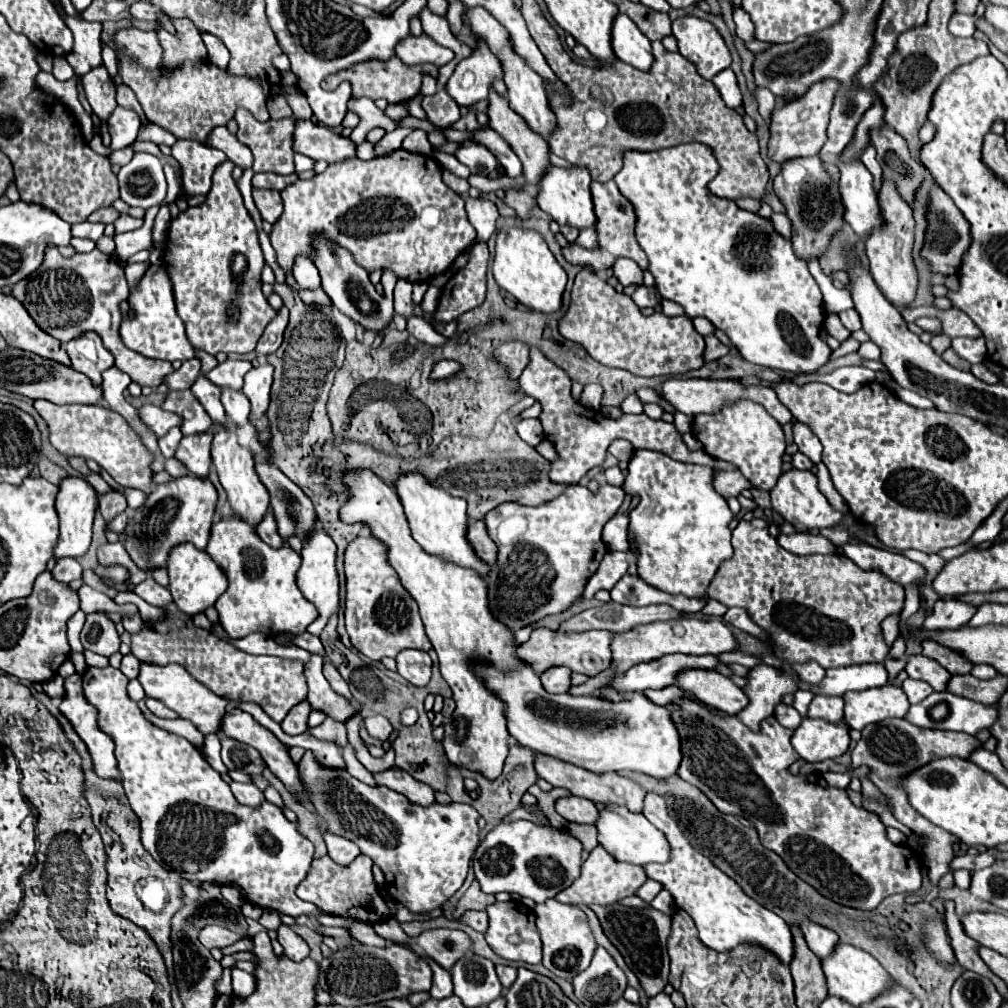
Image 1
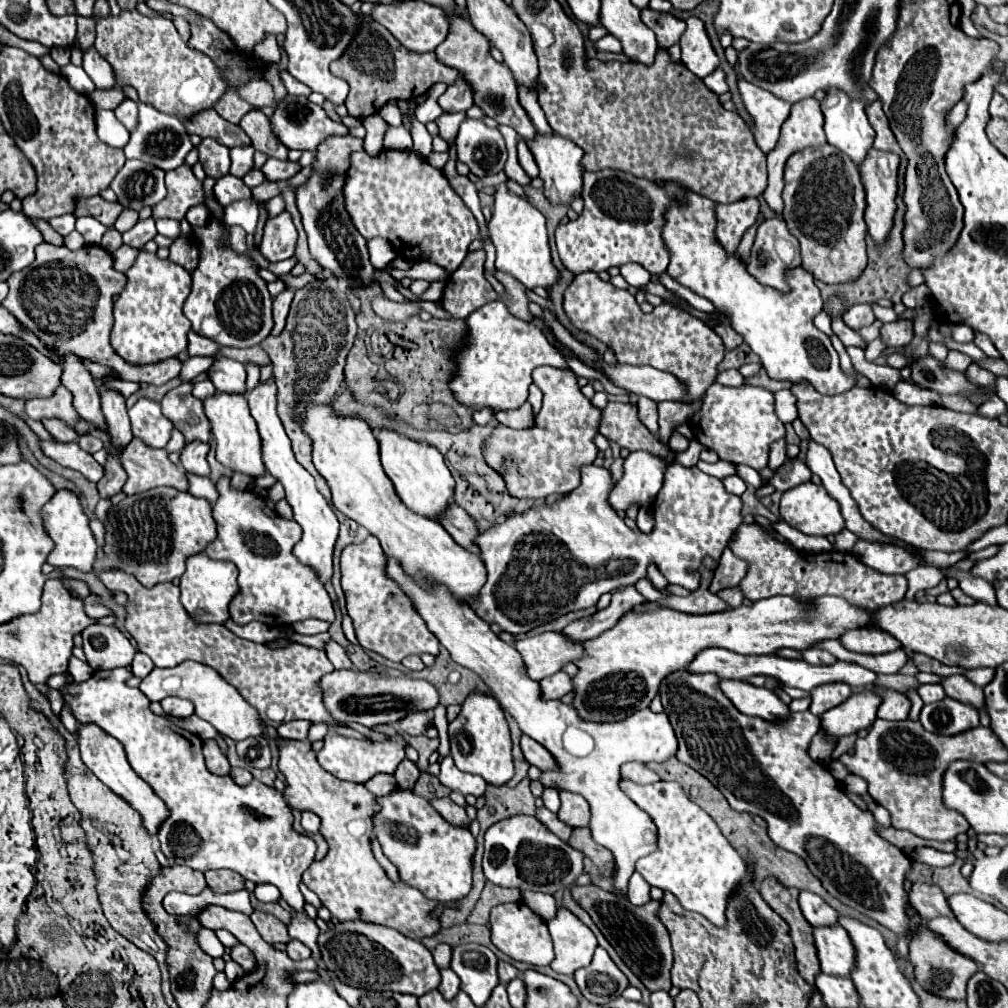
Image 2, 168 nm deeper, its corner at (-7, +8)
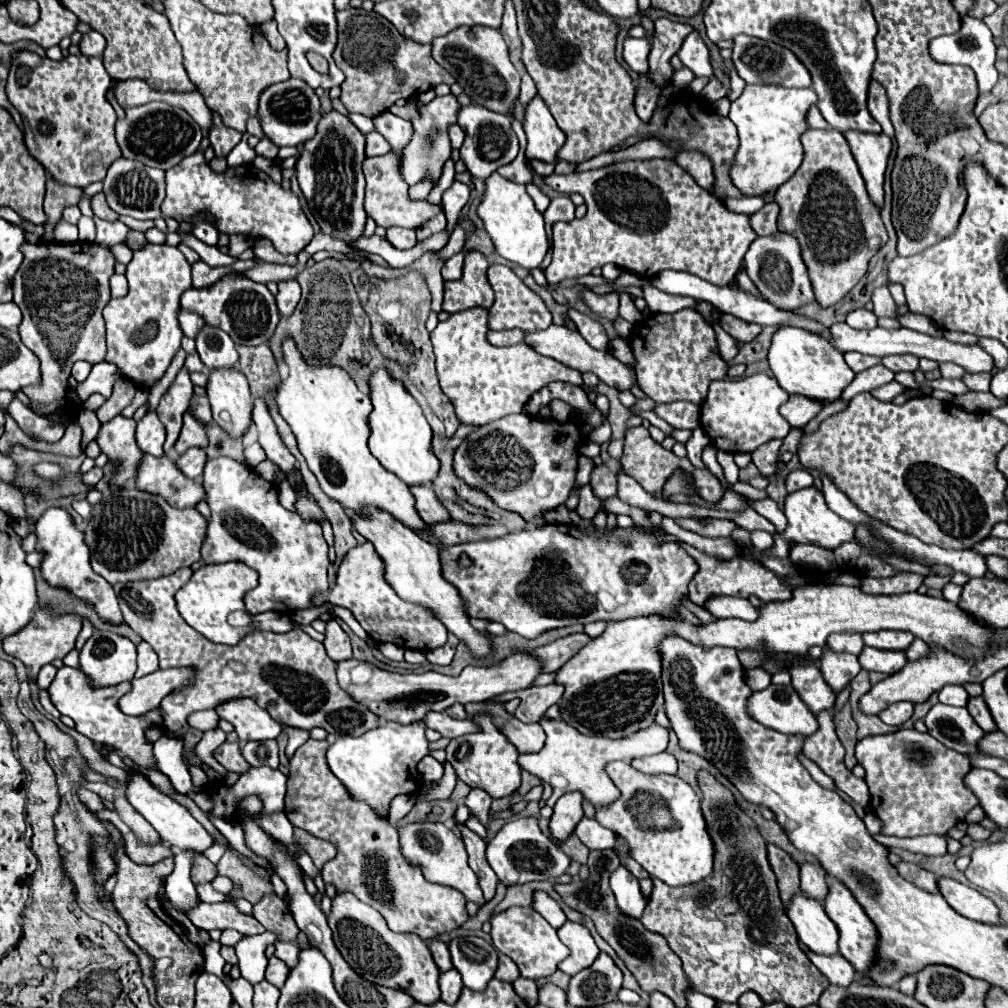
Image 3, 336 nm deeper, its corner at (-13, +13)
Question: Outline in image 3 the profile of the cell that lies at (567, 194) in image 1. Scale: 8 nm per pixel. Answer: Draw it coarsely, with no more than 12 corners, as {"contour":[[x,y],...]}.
{"contour":[[539,96],[527,106],[525,156],[557,162],[567,136]]}

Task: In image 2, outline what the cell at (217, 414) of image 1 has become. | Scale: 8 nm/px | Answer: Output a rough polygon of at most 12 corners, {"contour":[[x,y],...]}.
{"contour":[[209,379],[195,383],[191,393],[197,399],[207,399],[215,393]]}

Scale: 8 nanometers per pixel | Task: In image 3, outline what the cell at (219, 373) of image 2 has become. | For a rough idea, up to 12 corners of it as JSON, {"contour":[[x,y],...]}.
{"contour":[[215,326],[197,336],[209,370],[237,368],[233,340]]}

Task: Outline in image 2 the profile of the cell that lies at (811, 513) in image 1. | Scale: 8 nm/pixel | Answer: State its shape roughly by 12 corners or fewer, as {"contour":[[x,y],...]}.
{"contour":[[811,481],[785,491],[783,521],[805,535],[845,527],[837,501]]}

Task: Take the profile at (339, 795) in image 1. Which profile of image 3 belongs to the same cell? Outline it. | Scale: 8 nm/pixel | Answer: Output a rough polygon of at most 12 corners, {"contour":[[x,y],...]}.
{"contour":[[441,822],[399,826],[405,860],[427,882],[485,904],[465,844]]}

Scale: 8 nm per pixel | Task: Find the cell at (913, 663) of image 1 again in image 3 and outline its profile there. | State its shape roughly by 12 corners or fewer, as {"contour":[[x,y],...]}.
{"contour":[[971,696],[967,710],[975,722],[993,732],[995,722],[983,696]]}

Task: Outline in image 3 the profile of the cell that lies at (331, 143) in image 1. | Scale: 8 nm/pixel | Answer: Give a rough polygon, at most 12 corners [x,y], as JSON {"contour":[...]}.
{"contour":[[303,80],[267,86],[261,128],[279,148],[317,132],[319,96]]}

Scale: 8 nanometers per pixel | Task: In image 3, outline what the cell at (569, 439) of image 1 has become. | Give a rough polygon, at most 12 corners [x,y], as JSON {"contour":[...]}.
{"contour":[[511,414],[455,472],[541,526],[569,498],[581,424]]}

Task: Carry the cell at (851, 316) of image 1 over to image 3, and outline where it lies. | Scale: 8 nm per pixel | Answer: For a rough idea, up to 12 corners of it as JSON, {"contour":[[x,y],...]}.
{"contour":[[857,308],[847,314],[851,328],[875,328],[877,316]]}

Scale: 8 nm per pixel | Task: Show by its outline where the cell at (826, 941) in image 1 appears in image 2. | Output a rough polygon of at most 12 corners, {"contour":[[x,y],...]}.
{"contour":[[799,893],[799,907],[811,925],[837,925],[837,913],[821,897]]}

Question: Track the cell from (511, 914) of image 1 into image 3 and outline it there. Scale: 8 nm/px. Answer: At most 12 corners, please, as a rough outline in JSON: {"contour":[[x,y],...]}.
{"contour":[[531,906],[491,918],[493,946],[521,976],[557,970],[567,948]]}

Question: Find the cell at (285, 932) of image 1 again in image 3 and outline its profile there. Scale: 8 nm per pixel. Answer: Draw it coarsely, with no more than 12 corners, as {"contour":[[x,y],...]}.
{"contour":[[275,942],[275,956],[293,964],[301,948],[295,942]]}

